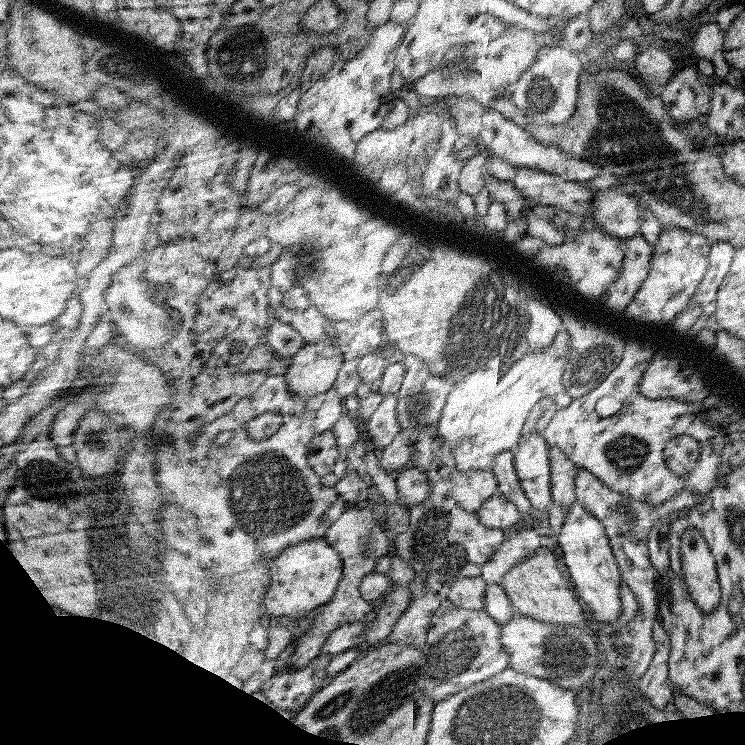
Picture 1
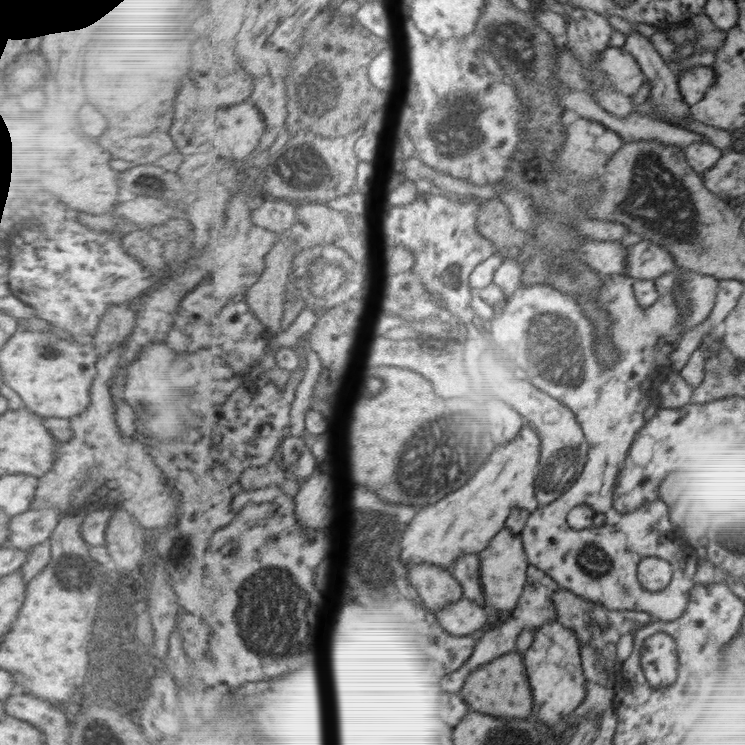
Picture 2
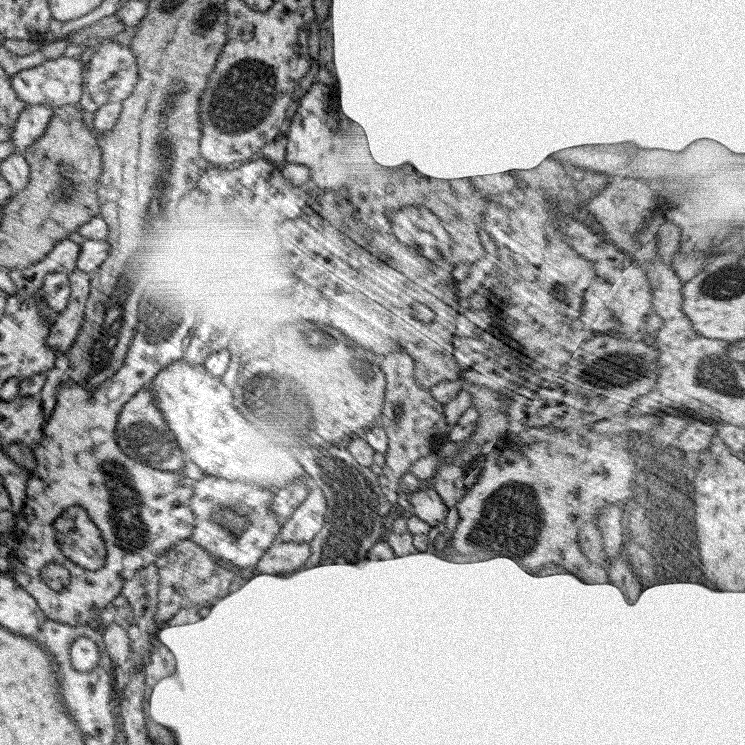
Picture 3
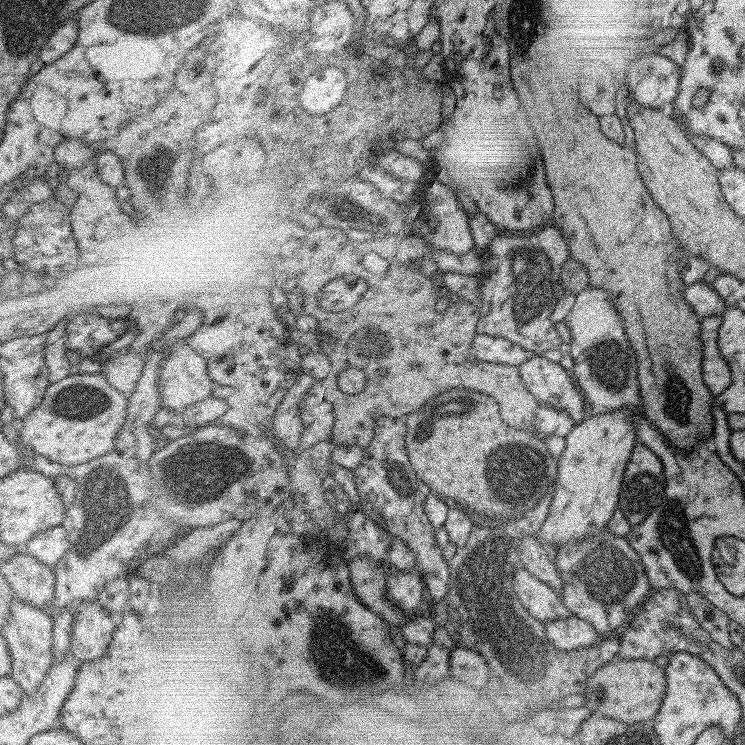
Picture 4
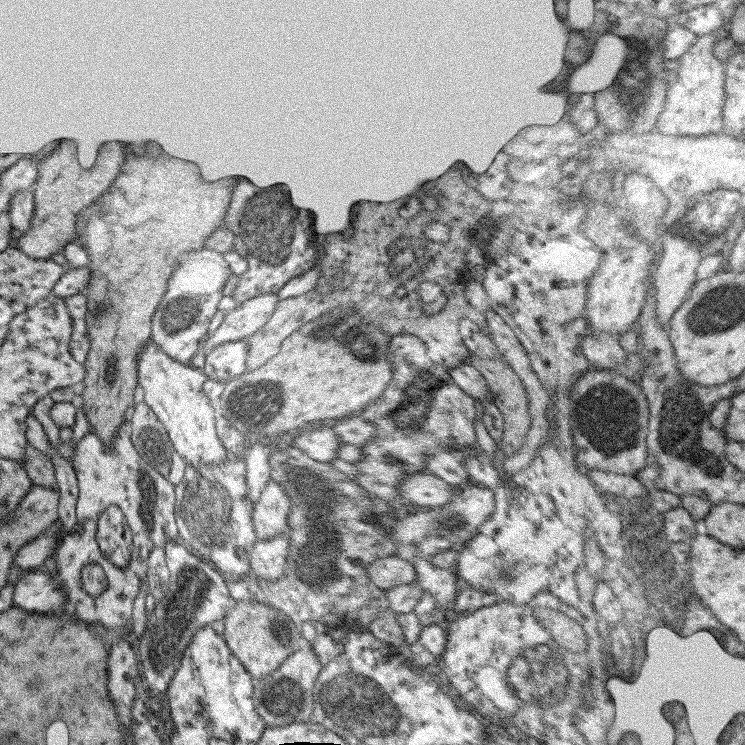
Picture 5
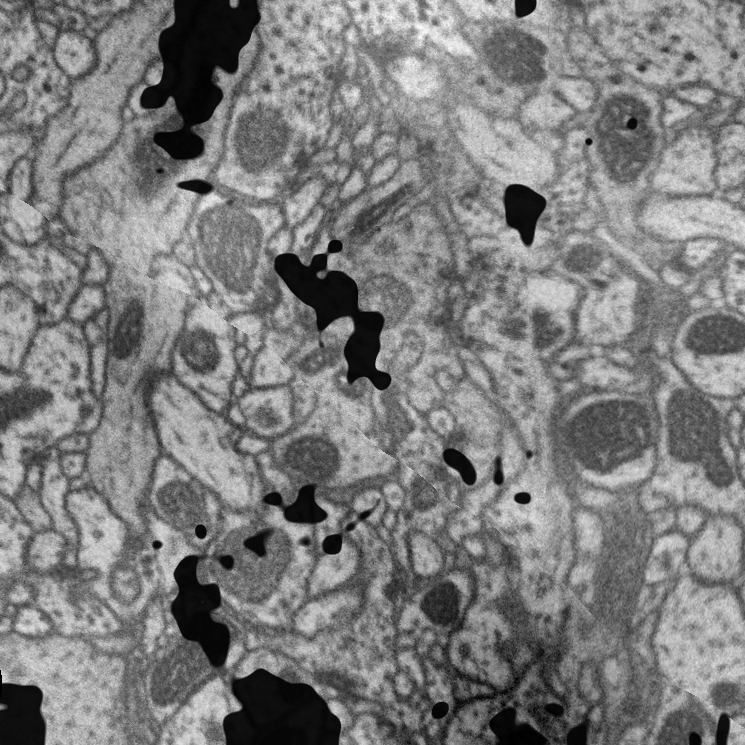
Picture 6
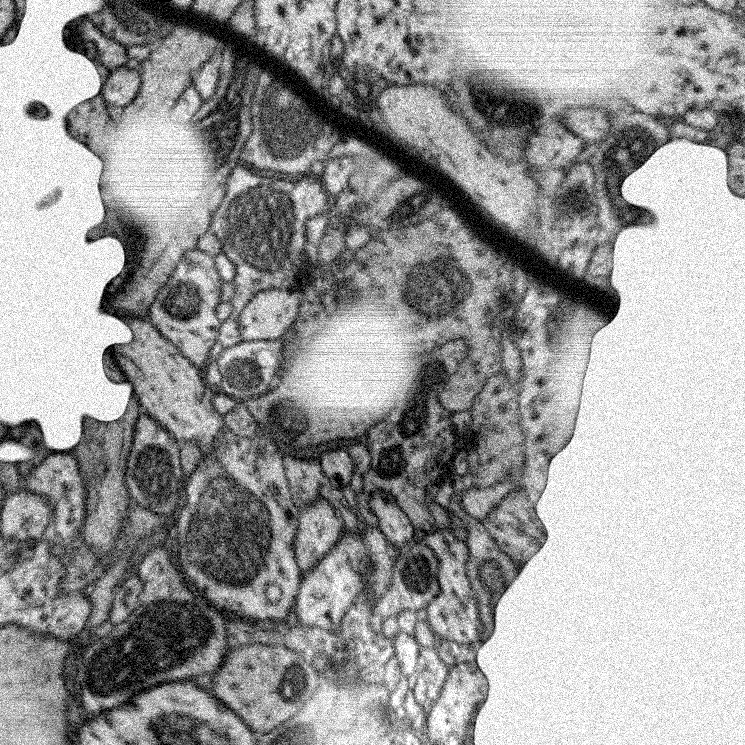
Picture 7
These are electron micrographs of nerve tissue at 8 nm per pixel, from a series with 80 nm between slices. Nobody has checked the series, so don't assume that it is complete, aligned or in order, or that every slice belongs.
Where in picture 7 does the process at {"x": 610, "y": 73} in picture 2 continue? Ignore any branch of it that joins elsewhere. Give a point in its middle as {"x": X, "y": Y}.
{"x": 120, "y": 87}

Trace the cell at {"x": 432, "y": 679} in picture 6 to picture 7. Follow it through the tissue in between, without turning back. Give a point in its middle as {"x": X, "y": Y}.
{"x": 435, "y": 674}

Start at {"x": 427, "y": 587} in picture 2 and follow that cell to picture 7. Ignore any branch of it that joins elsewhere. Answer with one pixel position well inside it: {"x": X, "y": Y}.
{"x": 317, "y": 530}

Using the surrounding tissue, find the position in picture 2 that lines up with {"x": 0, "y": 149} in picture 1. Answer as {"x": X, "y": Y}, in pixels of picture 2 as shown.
{"x": 26, "y": 247}

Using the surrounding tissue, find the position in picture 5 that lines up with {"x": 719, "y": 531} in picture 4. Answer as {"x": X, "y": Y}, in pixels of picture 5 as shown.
{"x": 114, "y": 495}

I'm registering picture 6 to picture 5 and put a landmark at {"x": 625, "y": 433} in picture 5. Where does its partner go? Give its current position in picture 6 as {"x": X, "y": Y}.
{"x": 624, "y": 444}

